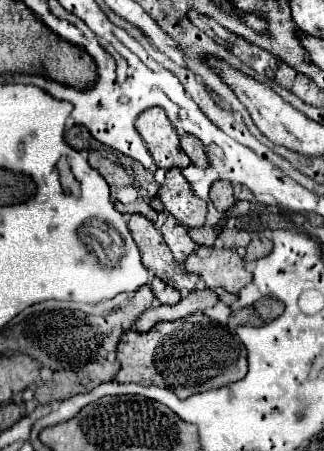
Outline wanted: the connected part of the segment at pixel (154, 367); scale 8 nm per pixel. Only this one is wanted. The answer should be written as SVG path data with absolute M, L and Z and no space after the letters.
M194 313L178 321L160 321L148 333L126 331L118 343L116 359L120 361L116 375L120 383L170 387L180 399L234 383L248 373L244 343L236 333L208 319L204 313Z

